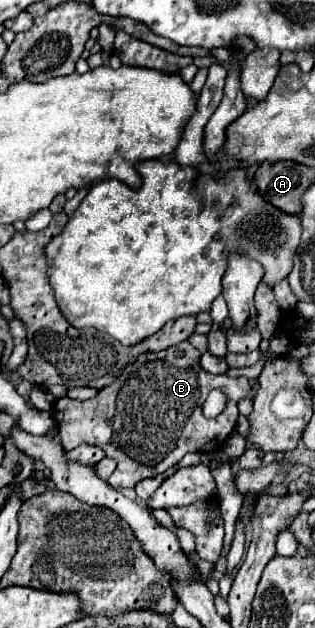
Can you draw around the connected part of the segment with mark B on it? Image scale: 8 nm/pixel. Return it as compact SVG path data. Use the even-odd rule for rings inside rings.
M179 343L165 351L151 351L145 355L139 355L137 361L127 365L107 389L101 389L93 399L77 401L77 399L57 399L53 405L53 419L59 427L59 437L65 447L65 451L71 451L79 447L81 443L97 445L105 451L107 457L113 457L117 461L115 473L107 479L111 487L123 489L123 487L135 487L141 479L157 477L165 473L169 467L177 465L189 451L201 451L201 453L215 453L223 449L227 437L233 433L239 411L237 401L251 393L251 385L247 377L229 377L229 375L211 375L203 371L199 365L201 353L191 343ZM211 389L221 389L229 397L229 405L225 413L221 413L217 419L205 419L201 405L207 399Z

